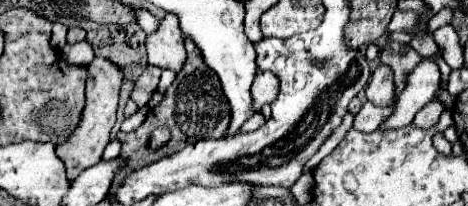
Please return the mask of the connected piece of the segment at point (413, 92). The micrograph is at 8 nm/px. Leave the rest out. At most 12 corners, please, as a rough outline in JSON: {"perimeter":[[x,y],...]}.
{"perimeter":[[423,58],[397,96],[393,116],[381,124],[395,130],[411,124],[431,102],[441,74]]}

